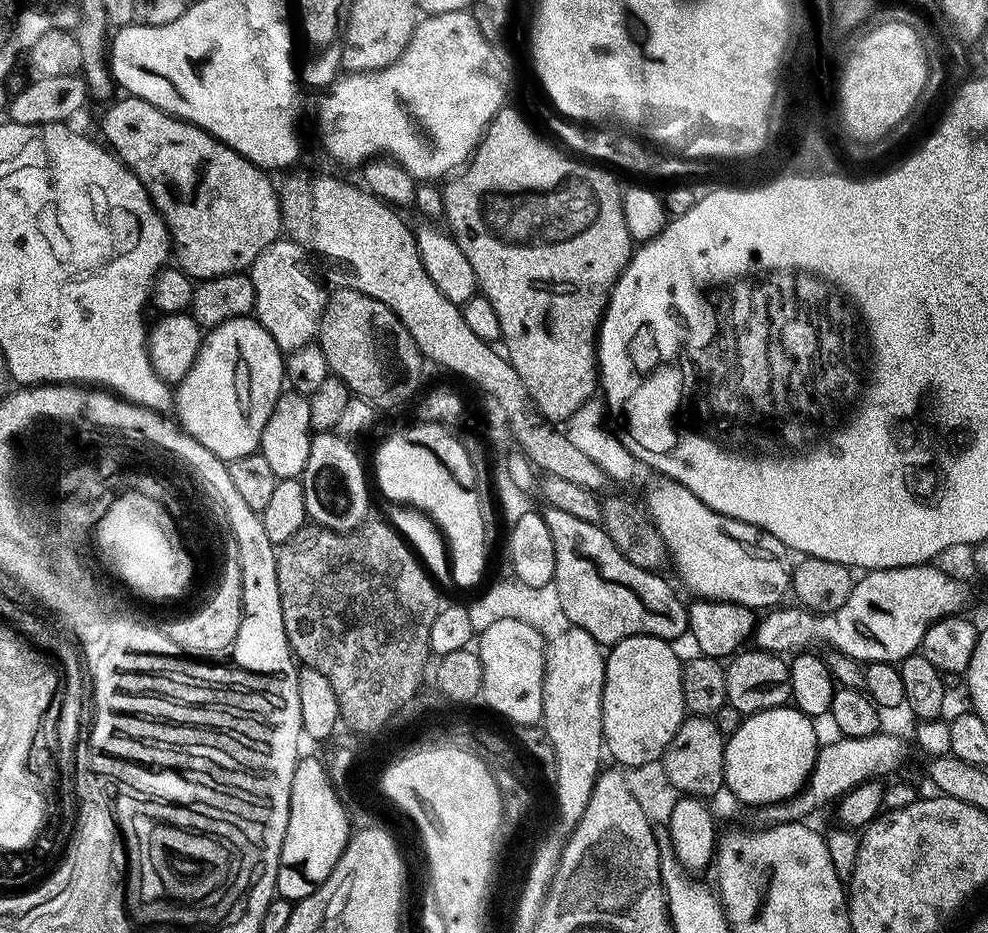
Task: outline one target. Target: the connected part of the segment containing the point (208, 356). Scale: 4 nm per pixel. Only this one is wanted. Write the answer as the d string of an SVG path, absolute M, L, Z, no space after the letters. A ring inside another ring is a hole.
M251 315L222 322L203 337L200 353L174 392L174 416L179 427L225 462L260 447L262 430L286 384L286 360L271 334Z

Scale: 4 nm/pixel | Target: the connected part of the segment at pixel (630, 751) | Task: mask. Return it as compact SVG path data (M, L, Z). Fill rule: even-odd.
M642 635L626 638L622 642L611 645L610 651L607 653L604 662L604 693L602 694L602 706L600 707L602 710L602 726L604 727L603 743L606 745L606 752L609 752L617 760L613 761L625 769L633 770L644 766L646 763L659 761L663 757L664 751L670 746L670 738L674 738L678 726L684 721L686 709L684 699L682 698L682 660L681 657L676 657L676 652L672 648L675 647L667 640L659 640L653 636Z

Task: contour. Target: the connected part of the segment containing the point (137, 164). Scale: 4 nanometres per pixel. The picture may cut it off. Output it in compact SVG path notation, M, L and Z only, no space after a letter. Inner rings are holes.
M137 96L113 99L100 120L103 143L142 182L152 205L168 228L170 252L175 267L199 282L248 270L258 254L275 242L282 232L278 188L268 181L265 169L250 163L242 154L216 140L187 121L168 116Z

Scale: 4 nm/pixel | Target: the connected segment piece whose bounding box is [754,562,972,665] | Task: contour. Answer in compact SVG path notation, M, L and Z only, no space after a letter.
M935 563L915 564L905 568L873 568L865 571L864 576L853 583L850 598L846 598L843 606L838 606L836 612L817 614L809 612L807 608L791 606L777 606L767 614L759 617L754 633L755 647L761 652L774 652L777 654L796 654L801 650L819 649L819 644L828 648L836 648L842 654L863 662L888 663L899 665L908 655L919 649L922 638L926 638L926 630L934 622L947 616L959 616L965 611L964 607L972 600L972 592L956 576L935 568Z

